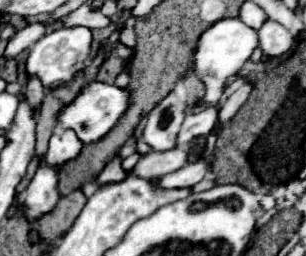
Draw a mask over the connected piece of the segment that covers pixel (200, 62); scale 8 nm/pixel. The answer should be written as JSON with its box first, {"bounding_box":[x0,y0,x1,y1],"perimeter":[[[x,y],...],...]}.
{"bounding_box":[194,18,258,106],"perimeter":[[[224,18],[210,26],[198,40],[198,50],[194,52],[194,68],[198,76],[202,76],[202,82],[206,86],[204,94],[204,106],[218,102],[218,106],[226,104],[222,100],[222,88],[228,76],[236,74],[244,62],[252,56],[254,48],[258,46],[258,32],[250,26],[246,26],[240,18]]]}

